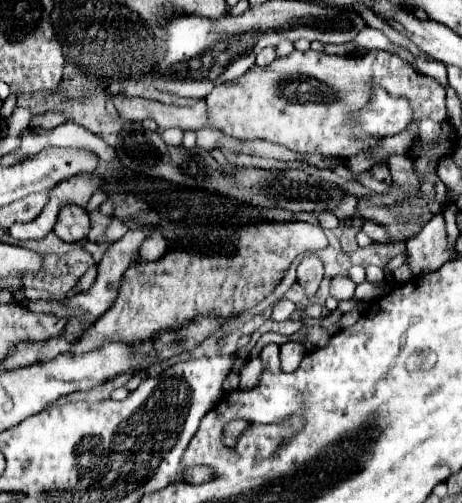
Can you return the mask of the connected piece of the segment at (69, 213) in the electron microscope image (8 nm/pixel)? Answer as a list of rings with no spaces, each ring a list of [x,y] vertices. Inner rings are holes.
[[[65,205],[59,211],[59,219],[55,223],[55,233],[59,239],[69,241],[69,243],[77,243],[87,239],[89,235],[89,215],[85,213],[85,209],[77,207],[77,205]]]

